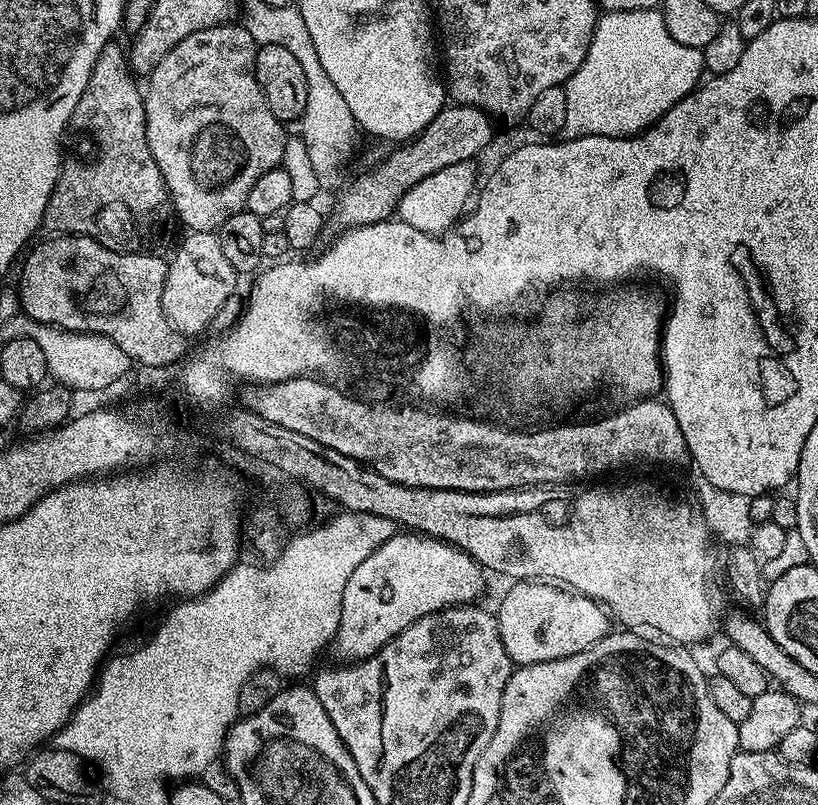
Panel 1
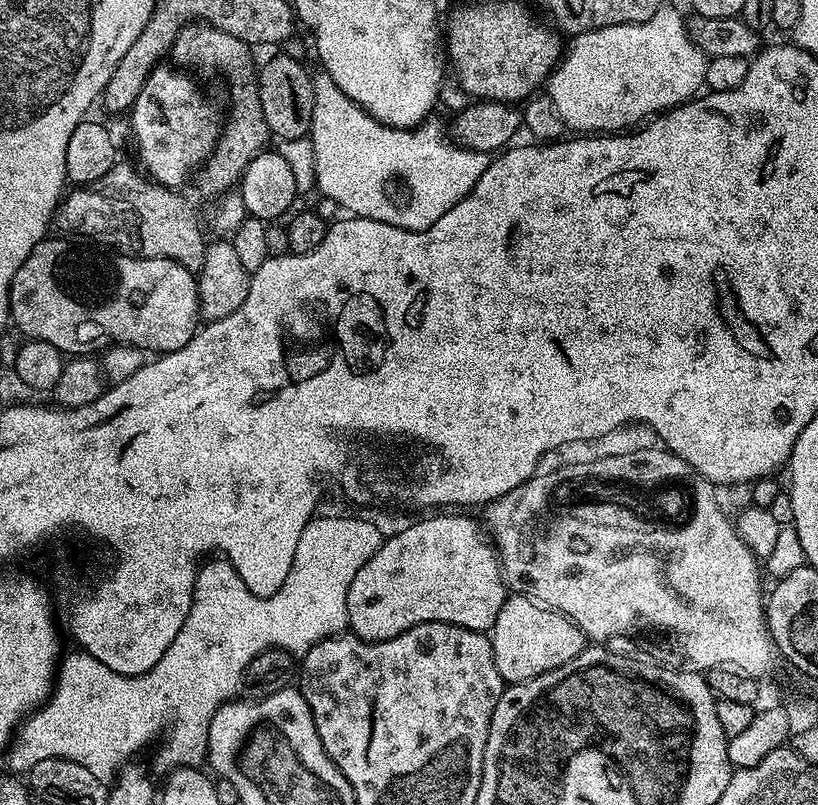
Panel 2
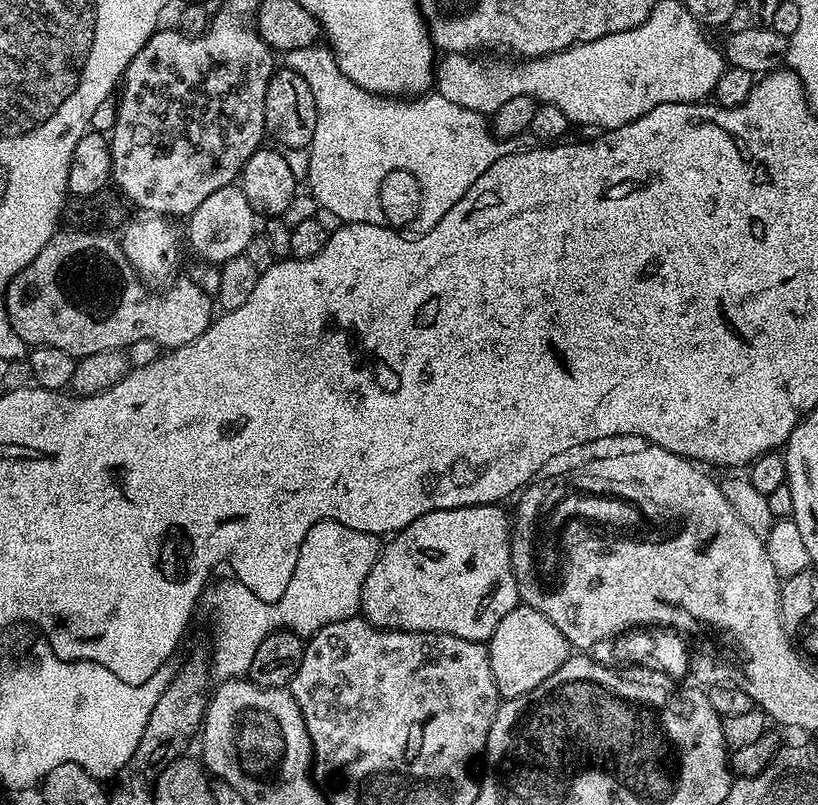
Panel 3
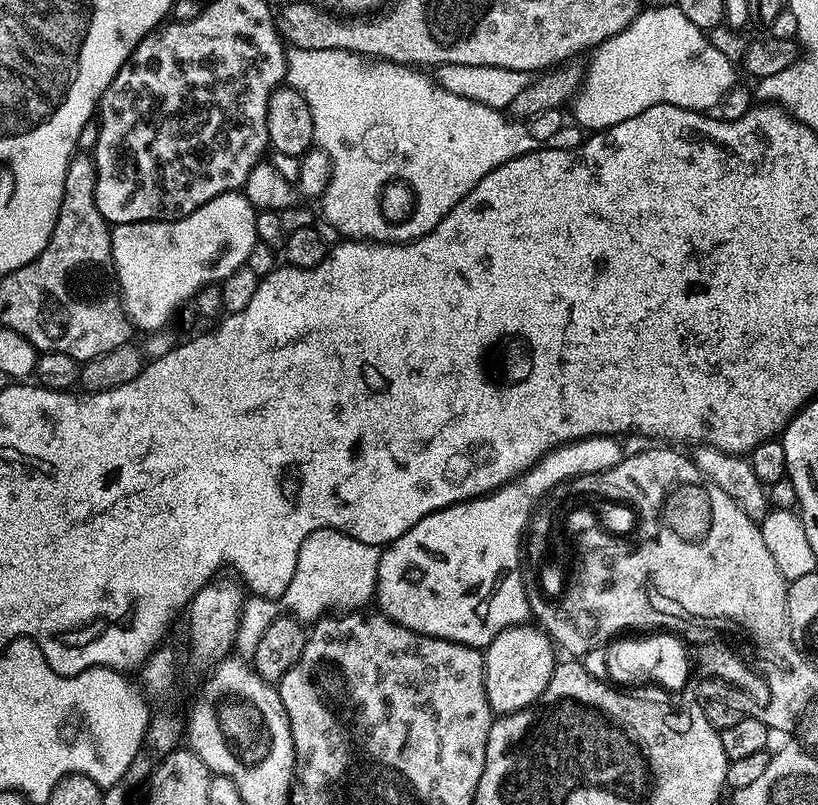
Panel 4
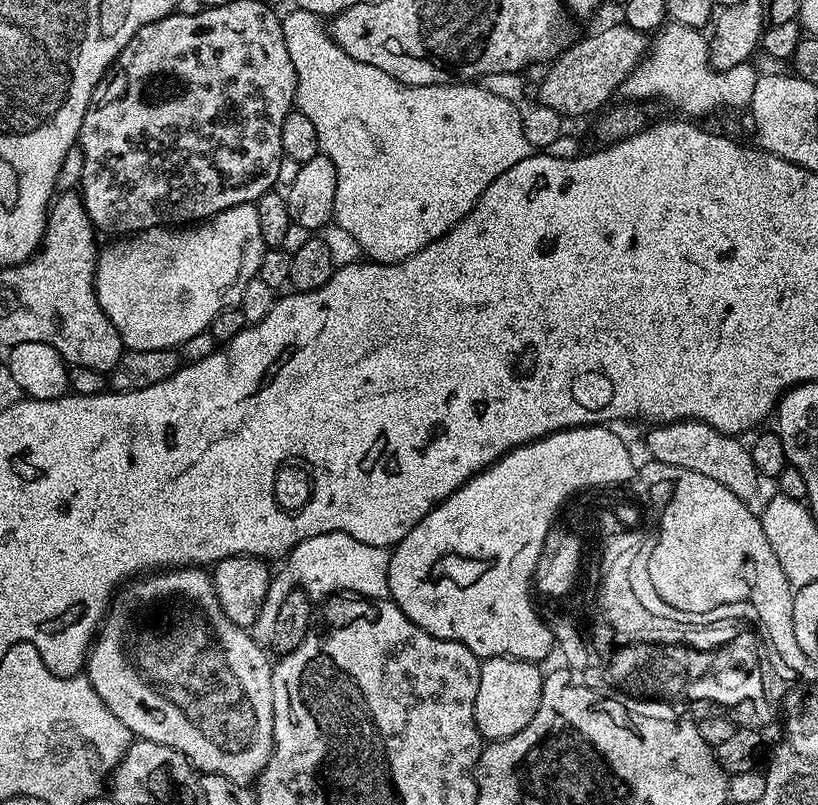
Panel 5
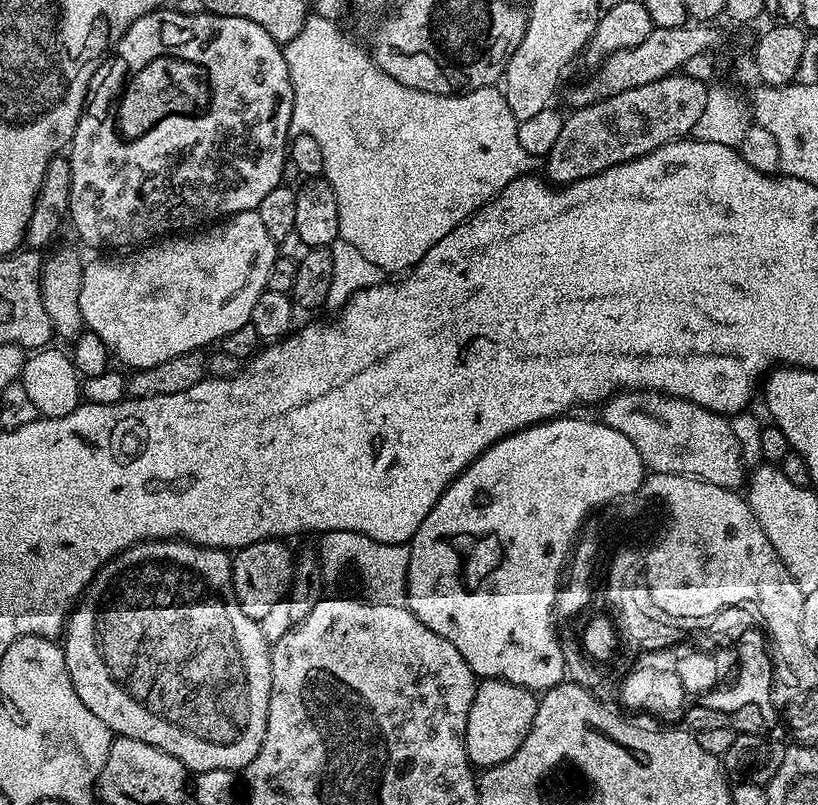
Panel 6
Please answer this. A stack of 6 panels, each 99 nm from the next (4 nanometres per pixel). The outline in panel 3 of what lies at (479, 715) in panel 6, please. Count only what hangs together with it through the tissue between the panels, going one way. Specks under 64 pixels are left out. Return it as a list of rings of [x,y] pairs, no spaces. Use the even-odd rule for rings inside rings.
[[[517,606],[498,622],[494,634],[487,641],[490,654],[490,670],[494,670],[494,682],[504,700],[513,700],[546,682],[558,666],[568,661],[570,645],[568,639],[539,610]]]

